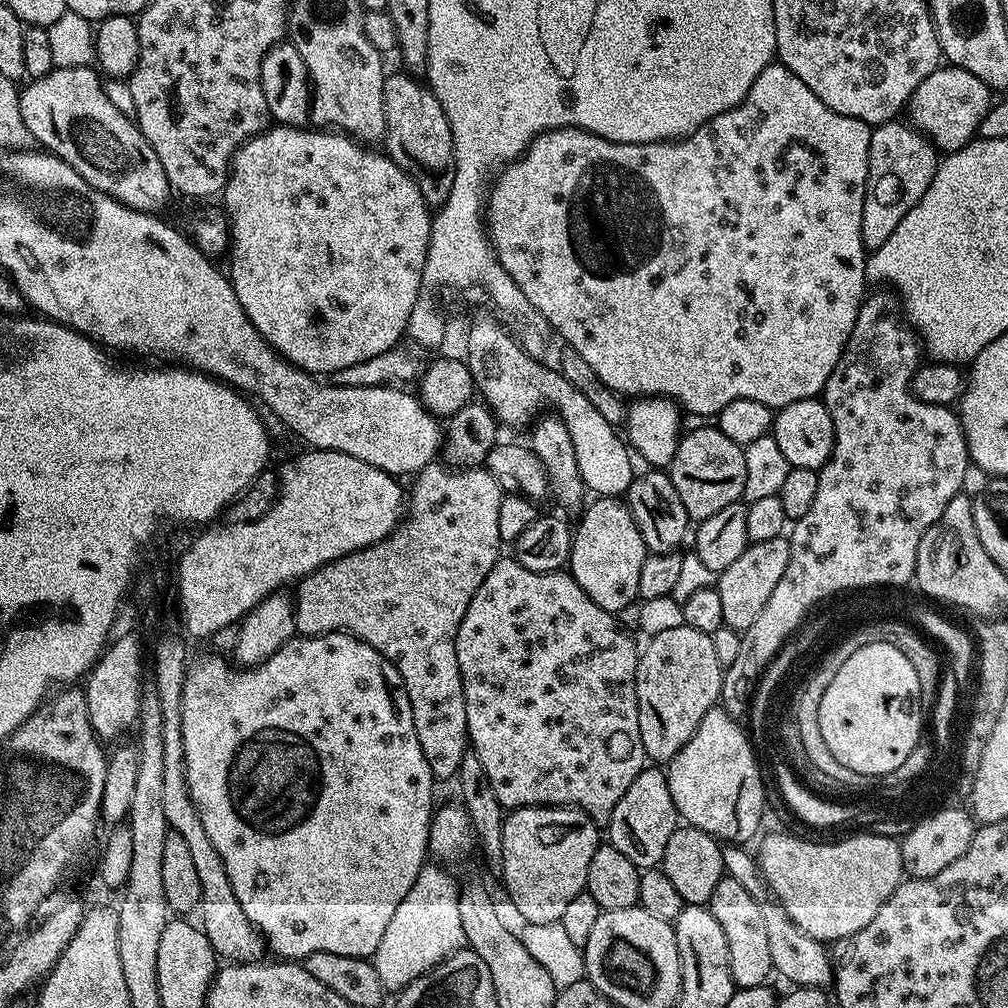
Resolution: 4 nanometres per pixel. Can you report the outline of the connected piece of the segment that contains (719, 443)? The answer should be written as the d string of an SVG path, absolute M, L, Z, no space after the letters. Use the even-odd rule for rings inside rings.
M717 427L698 429L681 435L680 445L670 465L670 475L689 521L699 522L737 503L746 486L744 448L726 438Z

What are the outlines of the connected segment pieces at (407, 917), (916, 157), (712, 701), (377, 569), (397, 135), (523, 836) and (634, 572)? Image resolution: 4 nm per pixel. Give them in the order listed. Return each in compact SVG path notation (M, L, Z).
M426 866L420 871L414 886L410 886L410 894L406 894L406 898L402 898L398 910L394 910L394 918L390 918L390 926L386 926L386 934L382 934L382 942L378 942L374 963L378 970L378 978L384 983L385 989L404 988L410 982L414 982L414 978L426 974L431 968L437 968L446 957L465 947L462 914L458 914L460 889L457 881L452 881L444 873L447 871L443 867L435 867Z
M895 119L888 120L884 124L877 124L870 134L868 185L864 191L864 205L862 206L862 242L869 253L877 252L882 242L886 242L886 238L890 238L894 230L898 230L898 222L902 222L902 218L906 218L906 214L916 205L918 198L926 194L926 186L930 186L936 173L938 163L936 145L923 132L912 127L911 123L900 123L899 119Z
M684 623L677 629L665 630L658 633L657 636L651 637L647 641L649 644L643 645L642 651L639 653L636 662L636 697L638 698L638 734L642 734L642 746L644 747L644 755L649 761L667 762L673 760L678 754L678 750L682 750L682 746L686 746L686 742L690 742L690 738L694 734L694 730L698 730L698 722L702 722L702 718L706 718L706 710L717 707L720 699L720 687L722 686L722 678L724 677L724 668L718 662L718 654L714 654L714 642L709 633L702 630L694 630L690 625Z
M440 462L427 464L420 472L415 473L416 480L410 484L410 495L406 500L406 515L396 525L394 531L382 542L374 546L366 546L357 552L346 554L318 570L314 570L303 580L299 581L297 592L294 592L294 603L296 606L296 630L302 636L321 636L327 632L350 632L358 639L364 640L370 646L374 646L389 660L398 670L398 674L404 683L406 694L410 698L410 710L414 714L414 730L418 734L418 742L422 746L422 754L426 754L428 765L433 777L437 781L448 780L459 773L462 766L462 754L469 751L470 741L468 739L468 727L466 726L466 702L464 701L464 687L462 686L462 674L456 657L456 635L458 626L466 614L466 606L470 606L470 598L474 598L474 590L482 586L482 578L490 574L490 570L501 559L502 541L498 534L498 510L504 501L505 493L497 480L488 473L487 467L461 468L456 466L445 466Z
M389 71L384 77L384 113L386 114L386 130L382 141L383 151L402 169L409 178L416 183L422 198L430 206L439 206L446 202L446 194L450 194L450 186L454 186L454 146L452 145L452 131L450 122L446 122L446 114L432 93L427 83L420 84L415 75L407 71Z
M553 804L514 808L505 815L502 826L502 881L524 924L560 923L566 906L587 889L590 858L594 858L601 843L601 829L581 808Z
M602 496L592 501L592 505L589 503L583 509L580 525L575 525L567 567L578 586L582 586L588 597L602 606L602 610L620 614L638 597L638 574L642 574L646 549L632 512L623 499Z

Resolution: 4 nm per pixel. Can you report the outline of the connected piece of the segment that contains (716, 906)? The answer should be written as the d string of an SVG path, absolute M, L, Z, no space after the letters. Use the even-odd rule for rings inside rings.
M726 874L720 879L718 886L714 886L714 894L710 894L706 906L714 914L714 918L718 918L722 931L726 933L726 946L730 946L730 974L737 988L768 984L768 976L773 975L773 970L762 906L758 906L758 902L750 898L750 893Z

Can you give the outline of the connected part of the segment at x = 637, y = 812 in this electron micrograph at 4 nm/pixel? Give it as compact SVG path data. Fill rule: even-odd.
M645 766L626 786L626 794L614 806L614 814L606 825L607 843L614 845L638 869L654 868L663 861L666 854L666 842L670 842L670 834L678 826L678 813L674 806L674 798L670 798L670 786L667 775L656 766Z

